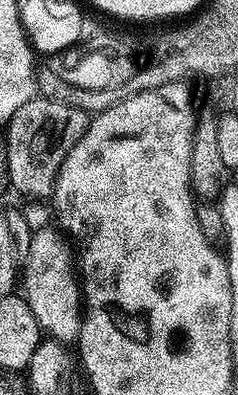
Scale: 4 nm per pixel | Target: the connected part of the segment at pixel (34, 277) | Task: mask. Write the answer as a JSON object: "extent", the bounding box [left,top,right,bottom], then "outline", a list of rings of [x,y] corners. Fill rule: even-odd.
{"extent":[20,227,82,345],"outline":[[[54,227],[33,232],[30,249],[20,271],[22,296],[33,311],[41,332],[63,345],[75,342],[80,334],[82,289],[76,272],[76,259],[69,240]]]}

